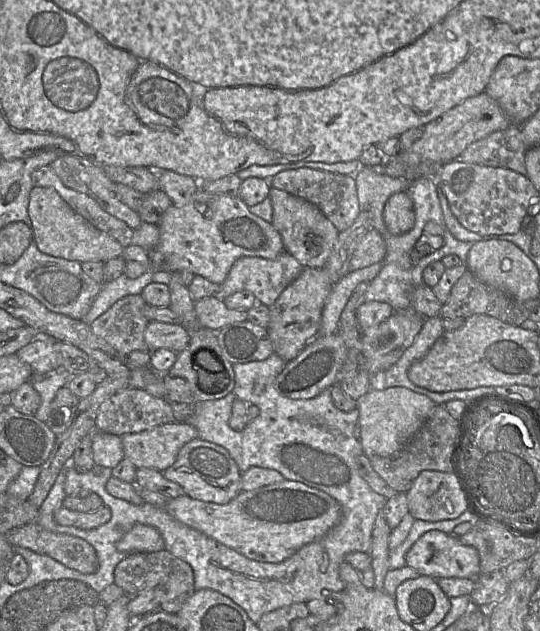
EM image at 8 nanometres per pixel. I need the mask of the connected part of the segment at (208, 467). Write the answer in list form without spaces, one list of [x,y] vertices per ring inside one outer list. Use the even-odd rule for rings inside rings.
[[[200,438],[182,446],[175,462],[162,473],[167,480],[180,485],[186,495],[196,500],[227,504],[242,491],[242,472],[228,451],[220,445]]]

